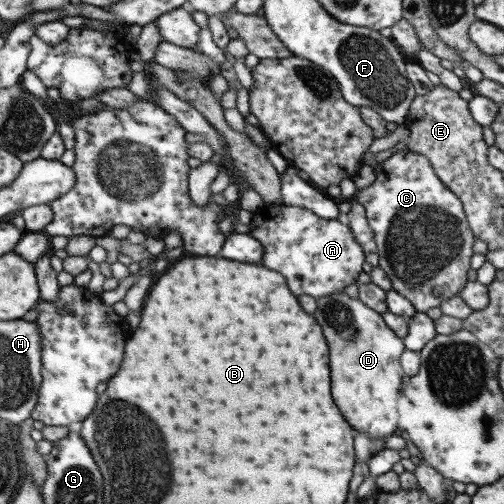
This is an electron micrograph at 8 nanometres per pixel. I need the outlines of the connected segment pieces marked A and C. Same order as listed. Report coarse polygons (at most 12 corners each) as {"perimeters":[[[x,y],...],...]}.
{"perimeters":[[[263,203],[248,234],[292,294],[357,283],[365,254],[348,225]],[[405,147],[357,190],[379,267],[417,312],[468,282],[460,199]]]}

